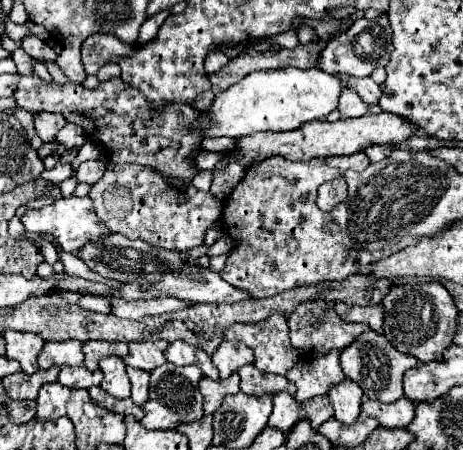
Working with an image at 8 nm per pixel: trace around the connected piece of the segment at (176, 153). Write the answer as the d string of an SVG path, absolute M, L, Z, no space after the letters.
M36 74L34 76L22 76L18 82L18 90L16 90L16 104L24 110L30 112L60 112L64 114L64 118L68 122L80 124L84 128L84 132L94 140L98 140L108 158L112 162L126 162L126 164L142 164L142 166L152 166L158 172L162 172L168 178L178 178L182 182L190 182L196 174L198 174L198 166L196 166L196 156L202 152L200 142L206 138L202 134L202 130L194 128L196 124L202 122L204 114L192 106L170 106L170 110L166 110L166 114L150 114L150 104L146 102L146 98L142 98L142 94L138 94L138 90L126 86L126 82L122 82L120 78L110 78L106 82L100 82L96 88L84 88L80 84L44 84Z

